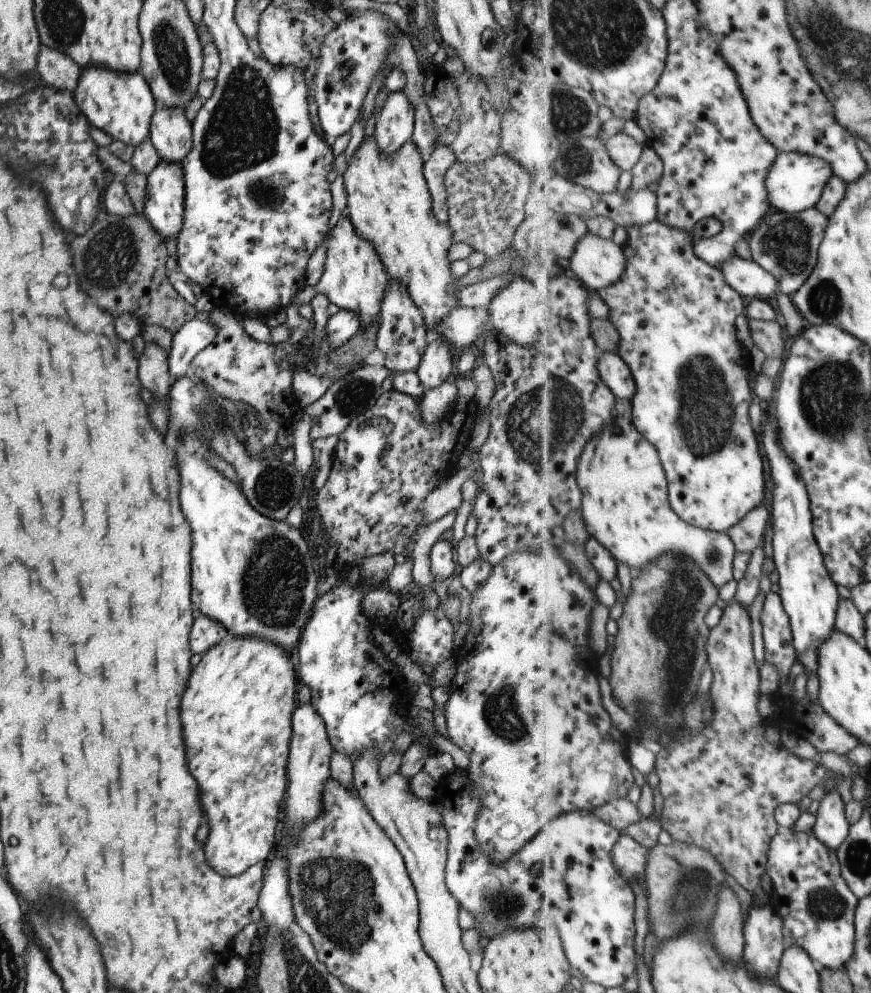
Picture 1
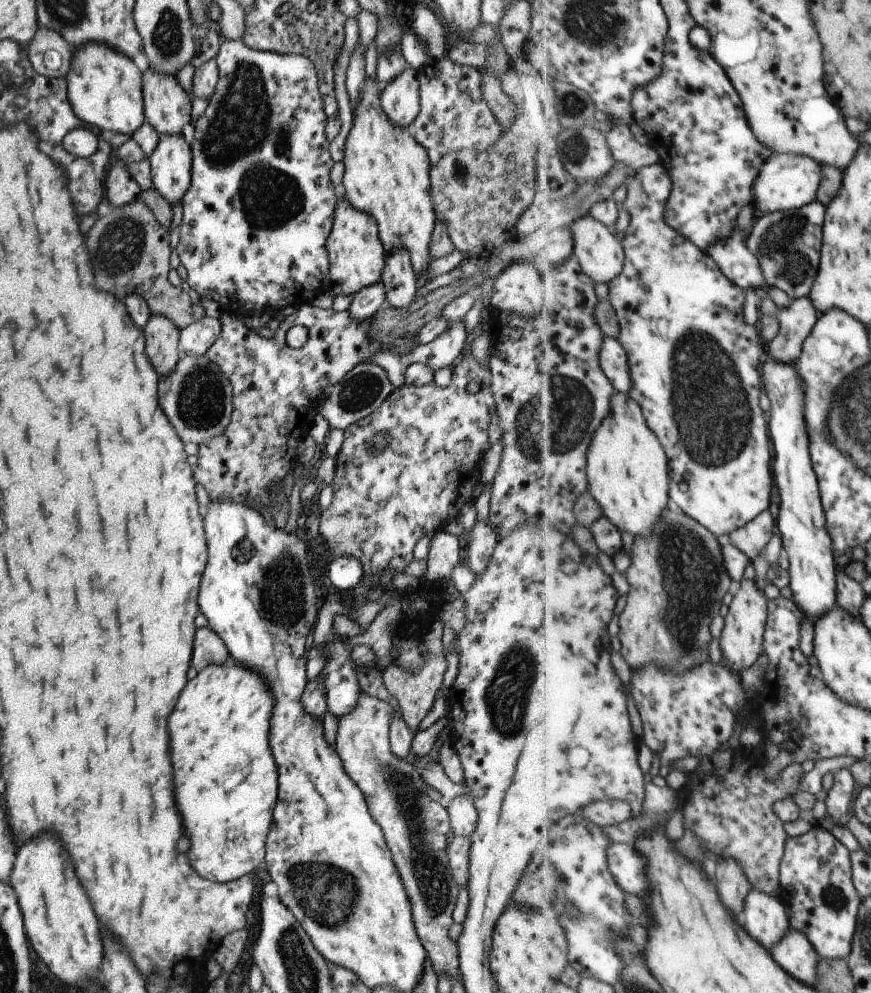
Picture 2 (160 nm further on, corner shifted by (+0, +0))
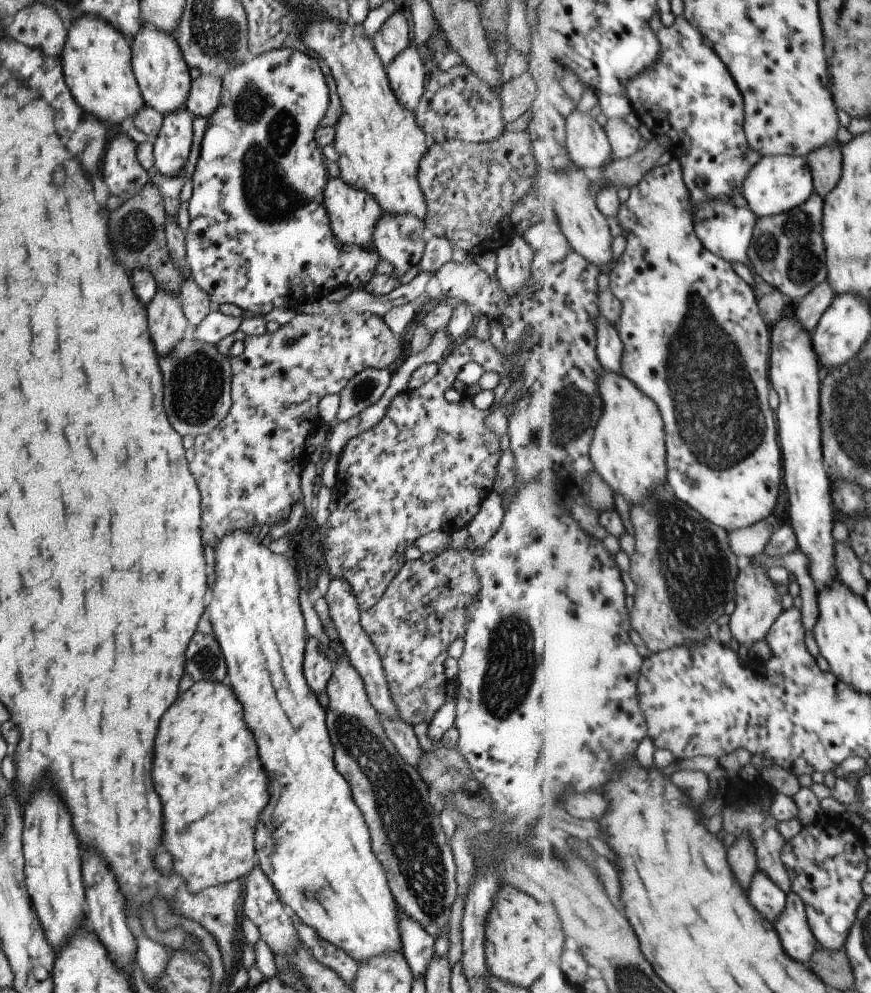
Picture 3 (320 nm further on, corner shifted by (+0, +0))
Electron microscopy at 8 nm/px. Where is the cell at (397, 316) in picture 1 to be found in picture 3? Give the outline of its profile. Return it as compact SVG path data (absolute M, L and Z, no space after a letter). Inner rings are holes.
M382 212L372 230L371 246L378 252L381 259L391 264L394 274L401 276L411 266L417 265L420 261L426 243L427 232L425 228L426 226L423 221L420 221L420 218L409 213L386 215Z

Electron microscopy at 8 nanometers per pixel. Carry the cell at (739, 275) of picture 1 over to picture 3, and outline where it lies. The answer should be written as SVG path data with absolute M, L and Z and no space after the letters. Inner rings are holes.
M709 199L704 205L699 205L694 210L694 225L697 236L701 242L717 256L729 262L741 262L751 269L748 250L751 246L754 228L759 217L750 209L734 206L729 201L715 201Z

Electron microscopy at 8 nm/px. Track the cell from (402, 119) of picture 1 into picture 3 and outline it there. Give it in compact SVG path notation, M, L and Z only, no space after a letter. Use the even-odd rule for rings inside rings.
M407 46L384 67L397 102L410 111L423 94L428 66L429 60L422 56L421 50Z

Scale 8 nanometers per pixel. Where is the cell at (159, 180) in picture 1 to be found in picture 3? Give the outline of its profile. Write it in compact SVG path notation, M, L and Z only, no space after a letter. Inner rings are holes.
M184 107L162 116L161 126L151 142L153 170L172 177L183 168L190 151L193 119Z

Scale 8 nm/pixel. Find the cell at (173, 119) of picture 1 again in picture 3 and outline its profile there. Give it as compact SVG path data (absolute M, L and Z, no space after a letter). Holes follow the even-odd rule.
M141 22L140 29L128 41L133 76L145 106L158 110L162 116L183 107L191 80L189 68L174 37L155 29L148 22Z

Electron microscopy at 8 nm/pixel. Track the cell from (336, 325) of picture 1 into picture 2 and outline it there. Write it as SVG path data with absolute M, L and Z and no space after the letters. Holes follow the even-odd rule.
M375 282L375 284L361 288L352 297L353 300L347 308L349 318L353 318L355 322L370 320L381 309L381 304L385 299L385 288L381 282Z

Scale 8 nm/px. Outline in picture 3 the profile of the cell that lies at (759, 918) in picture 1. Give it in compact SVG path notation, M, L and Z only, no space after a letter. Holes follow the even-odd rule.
M758 870L752 880L749 898L753 906L771 922L785 910L788 894L766 873Z

